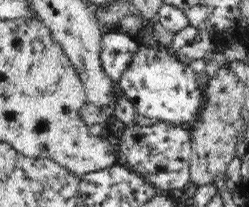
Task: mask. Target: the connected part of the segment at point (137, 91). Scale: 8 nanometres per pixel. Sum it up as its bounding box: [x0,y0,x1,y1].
[117,40,204,125]

